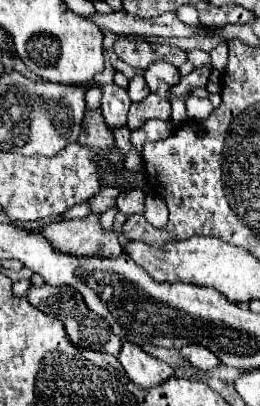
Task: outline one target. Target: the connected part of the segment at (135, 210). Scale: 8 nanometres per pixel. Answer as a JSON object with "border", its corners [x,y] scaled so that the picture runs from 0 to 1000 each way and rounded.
{"border":[[[508,466],[492,475],[469,475],[446,500],[469,525],[554,530],[554,495],[562,495],[562,480],[538,466]]]}

